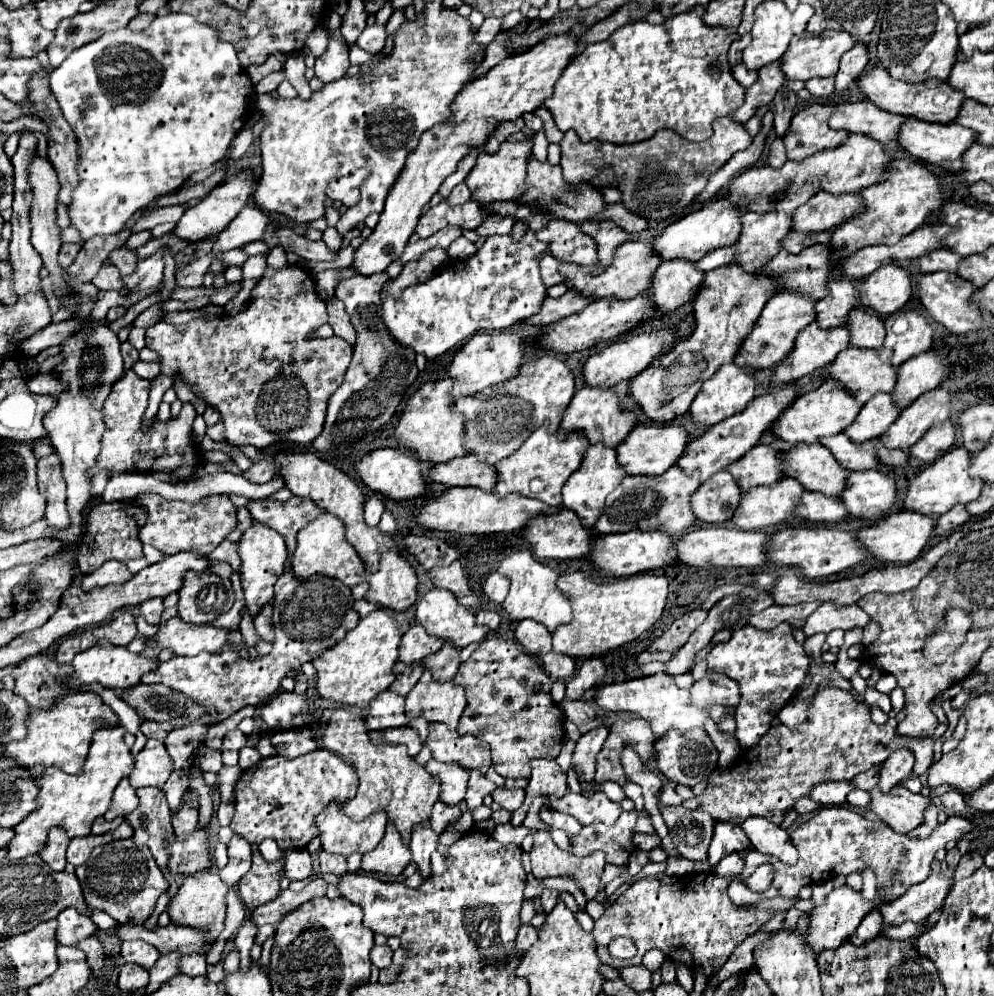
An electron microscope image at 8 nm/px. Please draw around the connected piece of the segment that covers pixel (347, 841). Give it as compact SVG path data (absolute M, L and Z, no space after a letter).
M331 803L325 807L325 811L317 819L319 835L323 851L329 853L367 853L377 847L377 843L383 839L383 831L387 825L387 813L375 811L363 821L353 821L345 815L343 807L339 803Z

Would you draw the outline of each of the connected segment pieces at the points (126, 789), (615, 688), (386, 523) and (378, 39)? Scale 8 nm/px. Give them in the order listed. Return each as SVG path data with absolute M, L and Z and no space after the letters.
M123 779L119 783L119 787L117 787L117 799L113 799L111 807L105 813L105 819L113 821L115 817L125 817L125 815L129 815L137 807L137 803L139 803L139 799L137 799L135 791L131 789L129 779Z
M655 673L655 675L647 675L647 677L637 677L637 679L631 679L625 683L607 685L595 693L595 699L597 699L599 707L603 707L605 711L633 711L633 713L641 715L643 719L649 721L651 729L659 737L663 733L667 733L669 729L675 729L679 733L685 733L685 731L691 731L697 727L703 729L705 721L709 719L707 707L693 705L689 689L677 687L673 675L667 675L667 673Z
M385 511L385 513L383 513L383 517L381 517L381 521L379 521L379 527L381 527L381 531L387 531L387 533L391 533L391 535L395 535L395 537L399 535L391 511Z
M369 25L365 27L365 31L359 35L357 39L357 45L367 51L367 53L381 53L381 49L385 47L385 27L379 27L379 25Z

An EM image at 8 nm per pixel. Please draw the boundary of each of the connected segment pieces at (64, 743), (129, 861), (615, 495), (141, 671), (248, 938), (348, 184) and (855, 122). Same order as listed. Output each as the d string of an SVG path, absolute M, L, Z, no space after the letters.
M71 691L59 695L55 703L47 709L29 707L27 715L27 737L21 741L11 741L5 745L3 759L17 763L29 777L39 777L49 765L57 765L67 773L79 773L83 759L87 757L87 747L91 743L91 731L95 731L95 719L107 719L107 723L119 723L115 713L101 701L97 693Z
M119 839L95 847L89 861L75 869L87 903L109 913L119 923L141 925L155 909L155 901L167 891L169 881L163 877L147 845L135 845L133 839Z
M673 465L659 477L647 475L629 475L623 483L607 497L607 507L599 521L595 523L595 531L605 533L623 533L633 529L661 529L671 531L671 535L685 533L695 521L697 515L691 509L691 495L699 489L699 471L687 475L681 467Z
M99 641L95 647L89 647L73 657L73 673L63 683L69 685L71 689L73 687L79 689L79 687L91 685L91 683L101 683L107 689L123 691L125 687L139 683L141 675L145 675L147 671L153 671L153 667L157 667L157 665L159 665L157 659L145 659L143 655L129 653L125 647L117 647L113 643Z
M245 923L239 929L237 937L233 939L235 949L239 951L239 957L241 957L241 965L239 965L241 971L247 971L251 967L251 955L249 955L249 951L251 951L251 947L255 943L255 933L257 933L257 927L253 923Z
M355 171L347 177L341 177L341 179L335 179L329 183L327 187L327 195L333 199L333 201L341 201L345 207L351 207L359 201L359 185L361 181L369 175L369 171Z
M871 101L837 105L835 115L831 115L831 127L833 129L847 129L851 133L871 135L879 143L897 141L899 127L905 121L907 121L907 117L887 113Z

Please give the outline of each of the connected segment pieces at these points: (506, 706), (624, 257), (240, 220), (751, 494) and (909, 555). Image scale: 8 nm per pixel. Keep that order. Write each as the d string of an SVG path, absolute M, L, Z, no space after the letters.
M497 635L485 637L481 641L479 649L467 661L461 663L461 667L455 675L455 683L467 687L467 707L459 719L457 731L461 735L471 731L475 737L489 743L493 765L499 775L503 775L503 777L529 777L531 775L529 761L533 757L555 759L559 755L561 743L565 739L565 729L563 729L565 715L559 709L559 705L551 699L553 679L551 679L551 675L547 675L543 671L543 667L535 661L535 657L531 657L529 653L525 653L519 647L517 641L503 639Z
M631 241L631 243L623 243L623 247L619 249L619 255L615 255L615 263L611 263L609 271L603 271L599 275L591 275L591 271L595 269L595 265L591 267L579 267L579 265L571 265L571 263L563 263L563 273L567 275L567 287L587 295L587 297L631 297L637 293L645 293L651 283L653 283L653 275L657 271L657 267L663 263L663 257L657 255L655 251L647 249L645 243L641 241Z
M245 205L239 211L239 215L229 223L229 227L219 235L219 241L215 243L211 255L239 249L241 245L251 243L251 241L261 241L267 227L269 227L269 215L261 211L259 207Z
M793 477L779 481L775 487L753 487L743 493L733 523L739 529L763 529L783 523L793 515L803 491L803 485Z
M899 511L899 513L887 515L877 525L861 527L859 537L863 539L863 543L867 543L867 547L871 547L873 557L877 557L881 561L891 561L891 563L895 563L895 561L911 563L919 557L919 553L925 549L925 545L933 537L935 525L937 525L937 519L931 515L921 515L915 511Z

